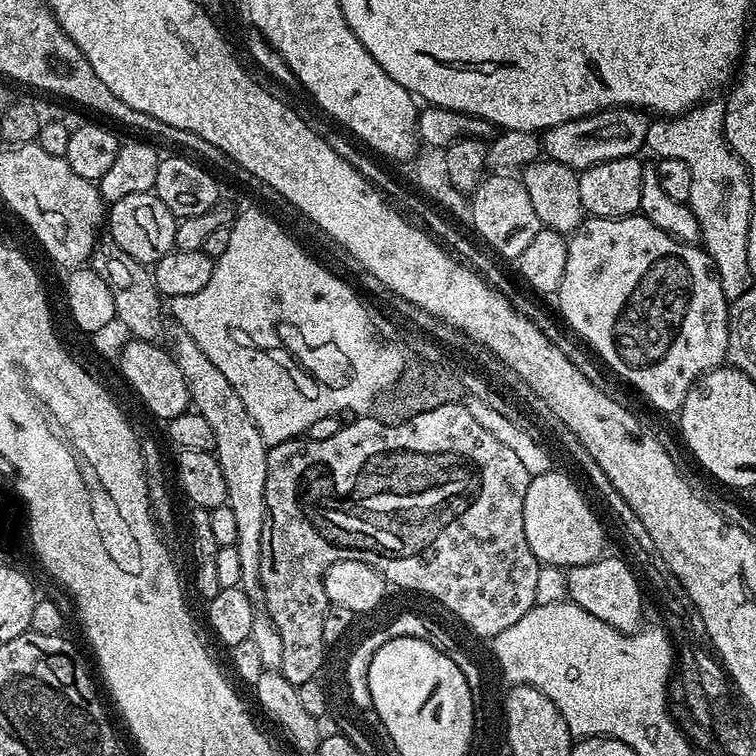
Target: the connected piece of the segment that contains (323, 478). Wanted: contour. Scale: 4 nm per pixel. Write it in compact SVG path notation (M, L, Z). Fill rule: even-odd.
M447 404L446 406L438 406L438 410L430 410L426 414L418 414L414 418L410 418L404 424L383 424L371 418L356 418L353 424L337 427L336 431L331 432L326 438L321 440L313 440L311 438L297 438L295 440L283 440L280 444L271 445L268 448L268 473L264 479L264 510L265 518L262 532L260 534L260 551L258 553L258 588L259 591L264 591L264 608L269 620L272 622L272 627L276 629L278 638L282 642L282 664L280 668L281 674L290 681L291 684L299 686L307 680L317 679L315 675L316 665L319 664L320 651L325 647L322 638L322 626L325 616L328 615L330 605L326 598L326 590L324 589L324 571L334 562L338 561L362 561L366 562L374 569L378 569L385 578L385 581L390 585L393 580L397 580L397 589L404 590L408 588L408 592L415 594L419 588L424 591L436 594L437 605L444 608L449 608L470 631L476 636L488 636L487 638L495 638L498 634L502 634L502 630L506 630L510 626L514 626L514 622L518 622L518 618L522 618L522 614L526 614L531 608L536 607L535 594L537 591L538 572L542 567L539 560L536 559L534 550L530 550L530 542L526 542L526 526L524 525L524 499L526 498L526 490L528 489L529 475L526 466L522 466L522 461L514 455L514 450L510 450L510 446L502 446L502 442L498 442L498 438L494 438L494 434L490 434L490 430L482 430L482 426L478 426L478 421L471 416L470 410L466 410L461 404Z

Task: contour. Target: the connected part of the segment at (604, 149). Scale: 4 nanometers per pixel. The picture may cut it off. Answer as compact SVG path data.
M625 106L623 108L601 108L599 112L594 112L590 116L583 116L570 122L562 122L553 128L543 129L542 132L542 152L545 157L562 166L573 170L583 170L601 164L614 158L626 158L636 156L639 148L646 145L646 130L650 123L649 117L645 115L639 107Z

